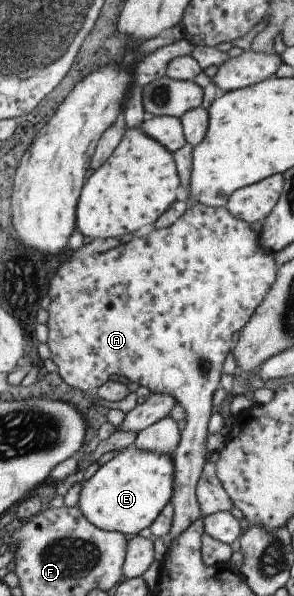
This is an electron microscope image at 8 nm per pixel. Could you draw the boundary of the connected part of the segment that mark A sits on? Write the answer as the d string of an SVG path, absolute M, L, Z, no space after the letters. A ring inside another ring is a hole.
M197 203L187 207L171 226L154 229L145 237L133 237L127 243L83 258L65 256L47 290L50 298L46 323L49 360L55 364L65 384L91 391L108 380L127 378L153 394L171 396L185 410L185 426L172 454L173 490L169 500L172 523L169 532L161 537L166 550L175 536L201 517L195 486L205 462L211 398L221 387L221 364L234 347L231 336L249 320L275 280L278 265L273 254L259 246L257 234L249 225L233 218L225 207L213 208Z

